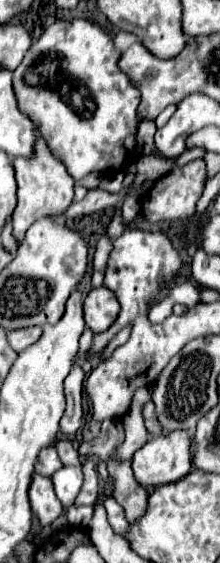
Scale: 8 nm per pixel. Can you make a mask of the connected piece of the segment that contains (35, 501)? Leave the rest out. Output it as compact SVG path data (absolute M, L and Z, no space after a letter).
M34 474L34 482L30 486L30 504L40 526L52 524L64 512L62 502L54 494L52 480L42 478L40 474Z

